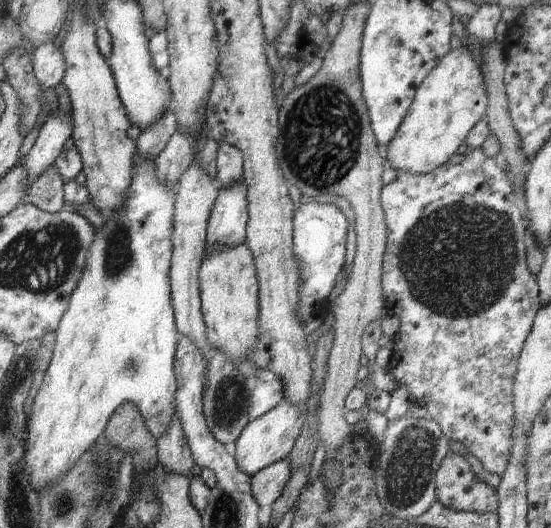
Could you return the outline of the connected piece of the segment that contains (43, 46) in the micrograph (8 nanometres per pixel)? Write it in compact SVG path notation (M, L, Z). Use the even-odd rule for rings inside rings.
M55 39L41 43L32 56L35 78L44 89L58 86L65 74L66 64L61 45L54 41Z

